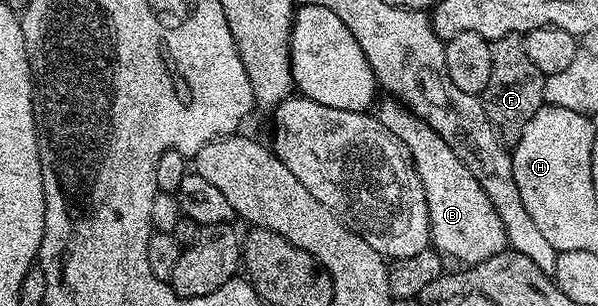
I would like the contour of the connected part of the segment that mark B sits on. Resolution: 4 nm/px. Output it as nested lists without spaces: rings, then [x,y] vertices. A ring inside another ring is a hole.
[[[381,98],[374,114],[380,124],[390,133],[394,133],[399,143],[404,144],[413,165],[416,166],[422,189],[426,189],[431,246],[441,256],[449,260],[457,259],[460,265],[481,263],[486,261],[486,257],[502,253],[508,247],[506,225],[502,225],[502,217],[498,217],[498,209],[492,204],[486,189],[478,185],[472,170],[454,154],[450,145],[446,145],[446,141],[442,141],[442,137],[438,137],[438,133],[434,133],[434,129],[430,129],[426,121],[409,111],[399,99]]]

